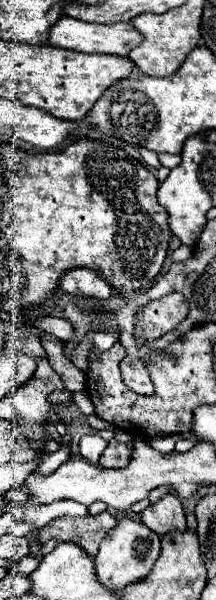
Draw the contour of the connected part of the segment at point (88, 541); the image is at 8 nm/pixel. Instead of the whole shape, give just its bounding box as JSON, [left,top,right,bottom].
[41,511,117,557]

